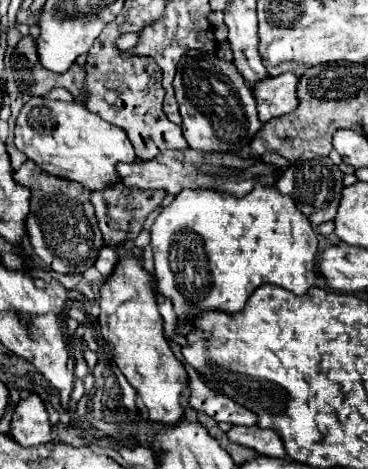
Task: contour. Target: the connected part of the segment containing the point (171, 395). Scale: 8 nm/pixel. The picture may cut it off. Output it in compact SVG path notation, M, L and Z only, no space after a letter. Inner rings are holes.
M117 246L117 254L119 264L113 276L109 276L101 286L101 336L113 348L115 364L141 396L149 420L177 424L185 416L183 408L179 406L179 396L181 390L189 384L187 372L173 356L163 336L163 318L151 288L151 274L139 264L137 258L127 256L125 246Z

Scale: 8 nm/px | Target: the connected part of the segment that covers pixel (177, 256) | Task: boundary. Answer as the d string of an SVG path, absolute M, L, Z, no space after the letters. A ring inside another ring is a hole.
M255 186L253 192L234 196L214 188L185 189L176 195L167 208L161 210L151 228L151 248L155 262L155 276L159 292L173 302L177 314L177 336L191 332L191 322L209 310L221 310L225 314L239 312L247 298L263 284L281 286L297 296L303 296L315 286L315 256L317 236L293 200L279 194L275 186Z

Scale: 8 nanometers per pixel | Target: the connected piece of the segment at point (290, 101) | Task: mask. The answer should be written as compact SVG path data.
M291 72L279 74L275 78L263 78L253 86L253 96L257 100L259 120L267 122L271 118L289 114L299 104L297 96L297 76Z

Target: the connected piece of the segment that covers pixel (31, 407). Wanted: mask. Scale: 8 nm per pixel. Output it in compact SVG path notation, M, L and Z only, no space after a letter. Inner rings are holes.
M31 392L17 402L9 434L21 446L37 446L51 442L51 424L39 394Z

